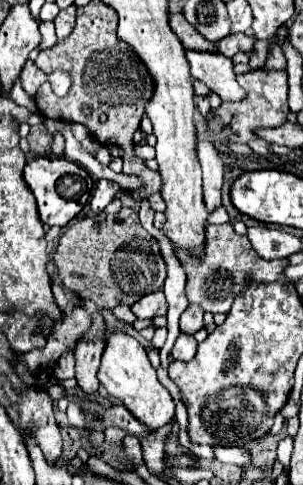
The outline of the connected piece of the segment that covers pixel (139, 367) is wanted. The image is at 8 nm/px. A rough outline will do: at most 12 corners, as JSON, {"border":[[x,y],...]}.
{"border":[[108,335],[98,379],[148,429],[174,401],[144,347]]}

